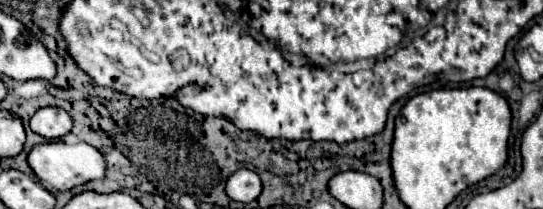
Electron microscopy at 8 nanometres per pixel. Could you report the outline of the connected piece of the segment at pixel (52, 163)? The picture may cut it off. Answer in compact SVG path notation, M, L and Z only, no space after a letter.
M56 140L56 142L46 142L40 146L34 146L28 156L28 164L32 166L32 170L36 172L36 176L40 178L42 184L54 186L58 190L72 190L90 180L100 180L106 174L106 162L104 162L102 154L86 142Z

